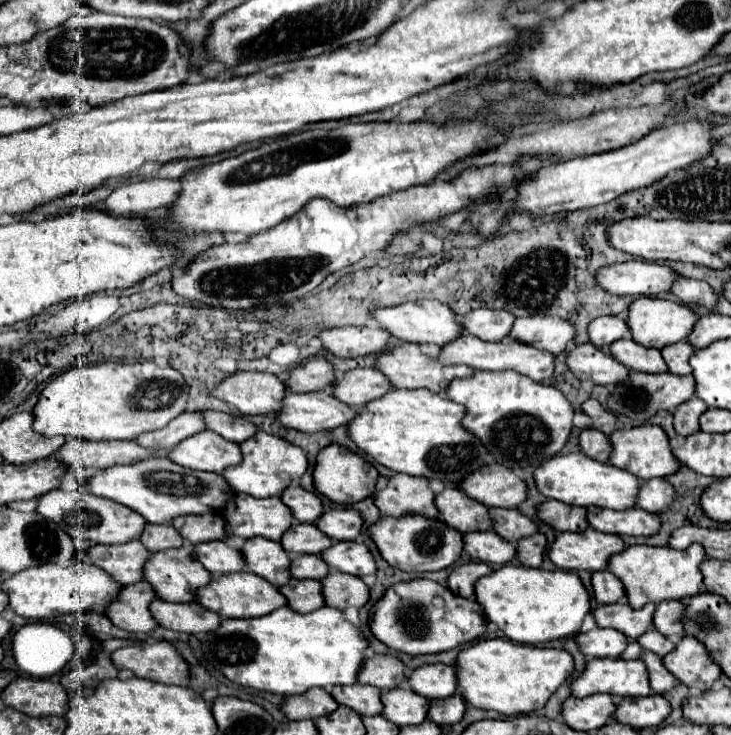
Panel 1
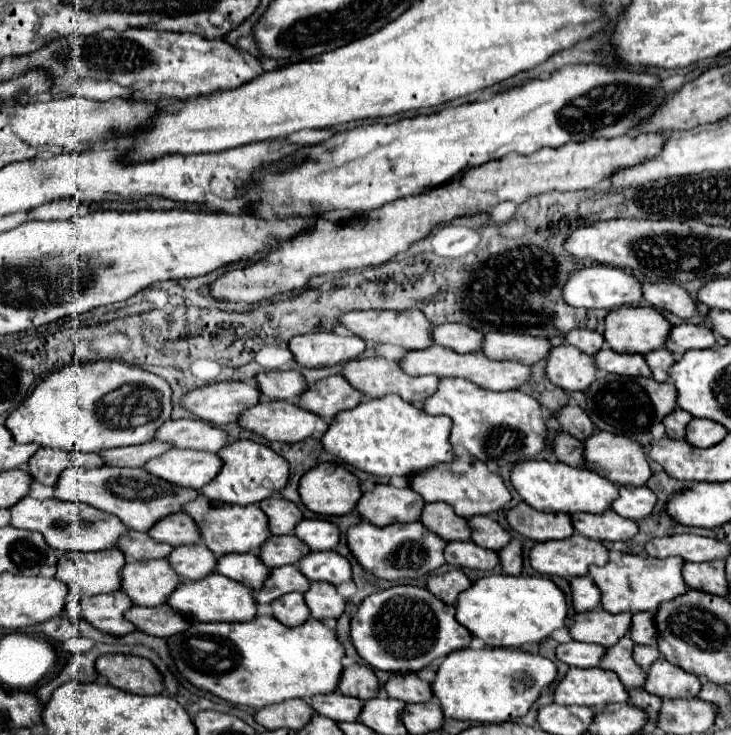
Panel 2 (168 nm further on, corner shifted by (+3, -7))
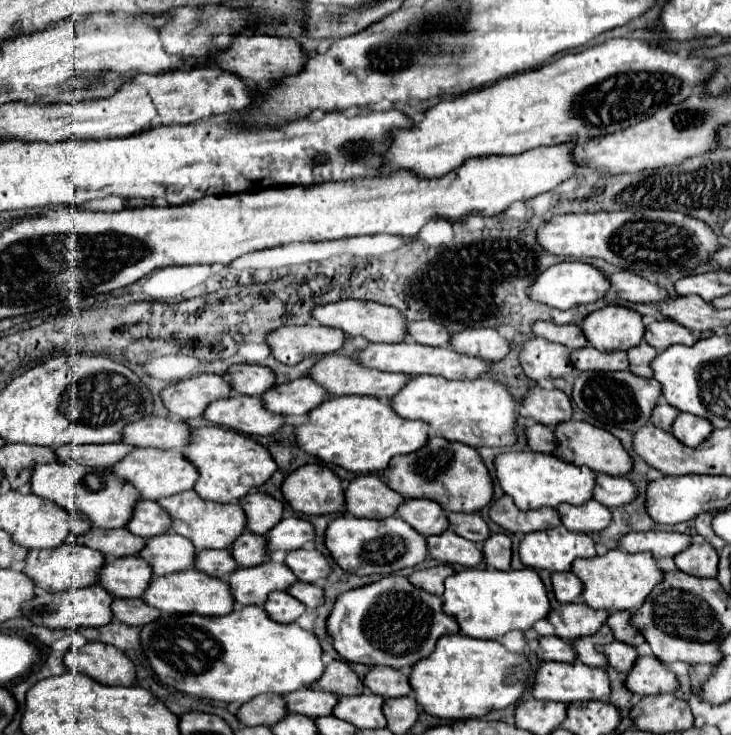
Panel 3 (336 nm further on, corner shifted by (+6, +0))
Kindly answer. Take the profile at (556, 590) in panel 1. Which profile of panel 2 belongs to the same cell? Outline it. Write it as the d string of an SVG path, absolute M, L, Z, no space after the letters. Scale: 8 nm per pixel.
M491 574L473 582L457 600L457 620L487 646L501 648L521 648L523 644L543 642L553 630L565 628L567 610L565 594L547 576Z

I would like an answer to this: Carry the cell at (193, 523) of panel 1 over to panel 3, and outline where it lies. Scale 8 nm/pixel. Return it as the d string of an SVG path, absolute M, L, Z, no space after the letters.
M140 499L134 507L134 513L132 513L126 529L130 533L136 533L136 535L148 539L148 537L166 533L170 529L170 517L156 501Z

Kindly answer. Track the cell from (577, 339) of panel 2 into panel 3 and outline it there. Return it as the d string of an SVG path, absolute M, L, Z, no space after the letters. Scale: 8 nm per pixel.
M536 321L532 325L532 333L552 343L560 343L568 349L580 349L588 343L578 325L556 325L552 321Z

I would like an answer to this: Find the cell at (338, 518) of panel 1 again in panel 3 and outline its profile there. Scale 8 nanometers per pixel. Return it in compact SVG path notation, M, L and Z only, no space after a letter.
M302 517L282 519L266 535L268 553L302 549L302 545L310 543L312 539L314 539L314 527Z

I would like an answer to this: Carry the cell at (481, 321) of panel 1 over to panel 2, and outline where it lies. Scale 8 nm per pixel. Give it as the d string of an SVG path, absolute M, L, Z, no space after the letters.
M441 324L433 328L435 344L449 346L455 352L475 352L483 346L483 332L467 328L467 324Z

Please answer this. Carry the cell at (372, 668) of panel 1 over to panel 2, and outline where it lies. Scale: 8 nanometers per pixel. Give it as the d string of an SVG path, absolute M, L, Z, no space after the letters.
M353 664L343 670L339 680L339 692L347 696L355 696L361 700L371 700L379 694L381 684L375 672L363 664Z

